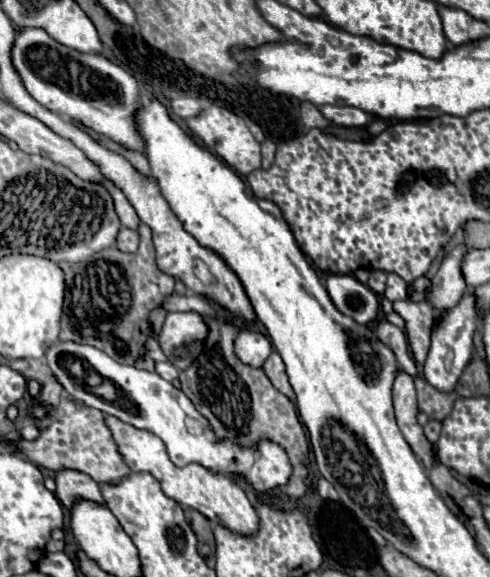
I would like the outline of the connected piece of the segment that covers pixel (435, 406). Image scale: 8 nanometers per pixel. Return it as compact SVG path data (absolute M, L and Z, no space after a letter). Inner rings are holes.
M416 377L416 391L418 391L418 423L424 425L428 419L438 419L442 421L454 405L454 399L460 397L460 387L452 393L442 393L436 391L424 377Z

